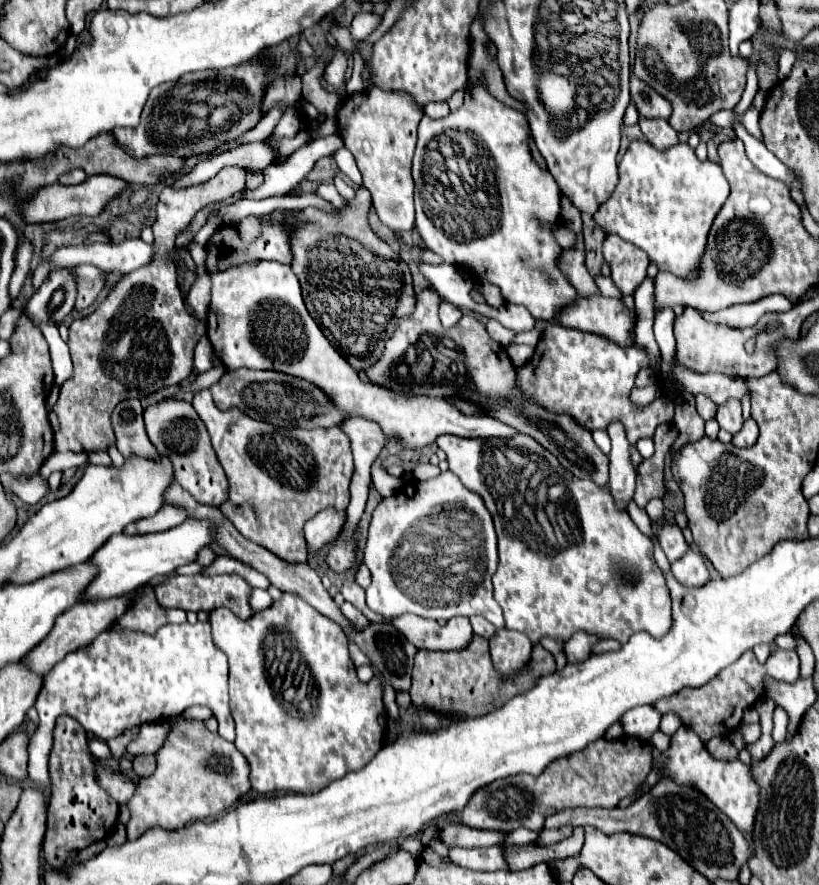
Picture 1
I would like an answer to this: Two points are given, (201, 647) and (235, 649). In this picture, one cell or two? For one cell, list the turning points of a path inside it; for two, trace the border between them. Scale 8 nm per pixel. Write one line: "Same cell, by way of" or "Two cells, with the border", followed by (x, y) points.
Two cells, with the border (209, 622), (211, 625), (211, 636), (214, 645), (218, 647), (218, 649), (221, 649), (226, 654), (226, 657)

